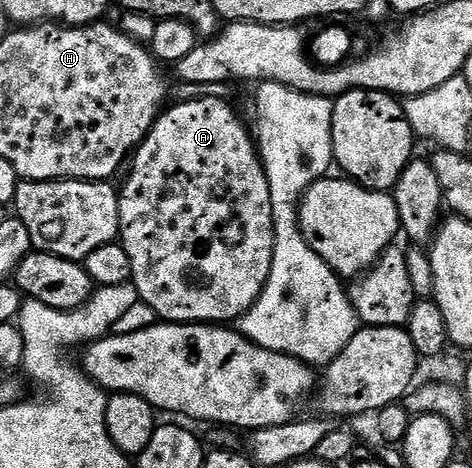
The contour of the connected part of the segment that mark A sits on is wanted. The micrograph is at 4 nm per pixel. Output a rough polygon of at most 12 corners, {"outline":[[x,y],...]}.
{"outline":[[223,98],[178,100],[117,202],[165,323],[233,323],[271,275],[271,187]]}

